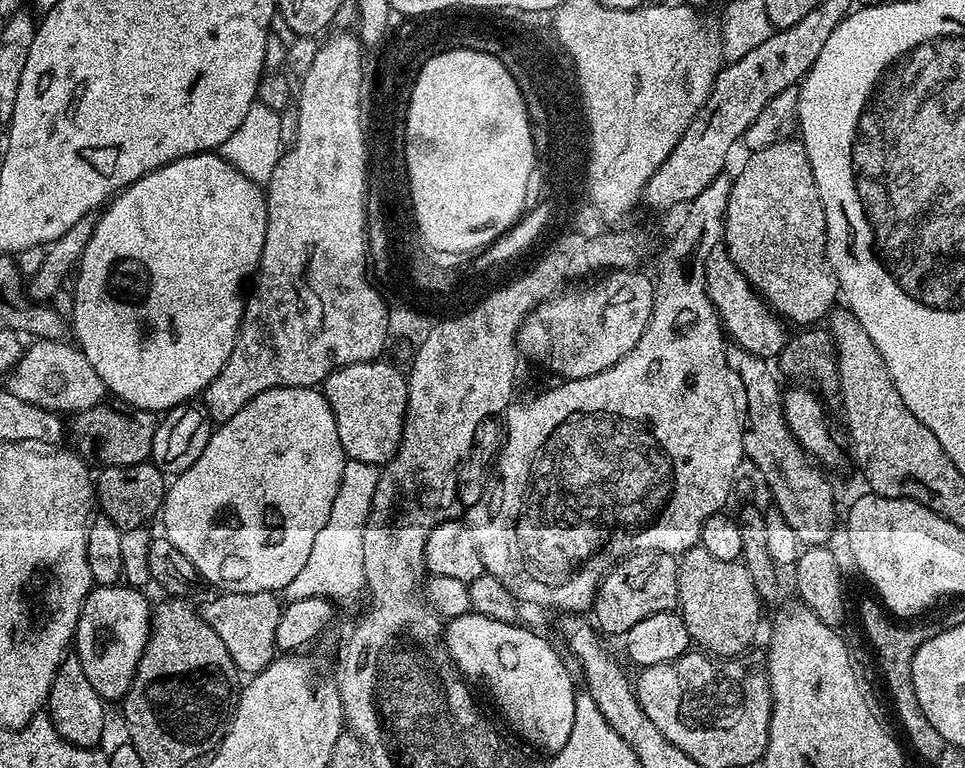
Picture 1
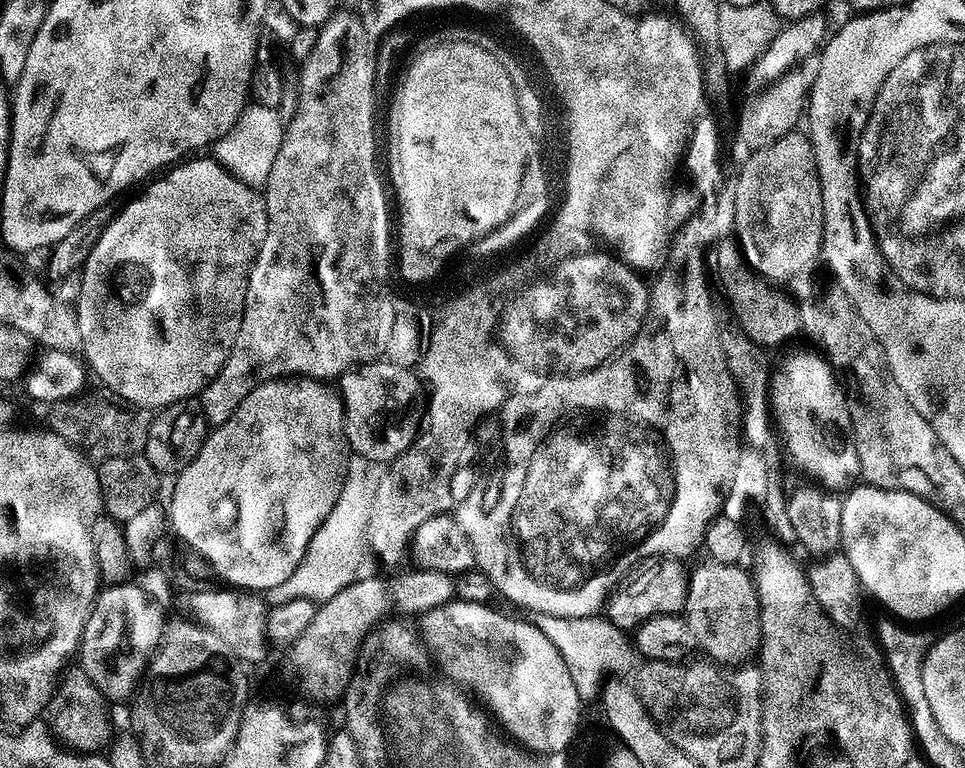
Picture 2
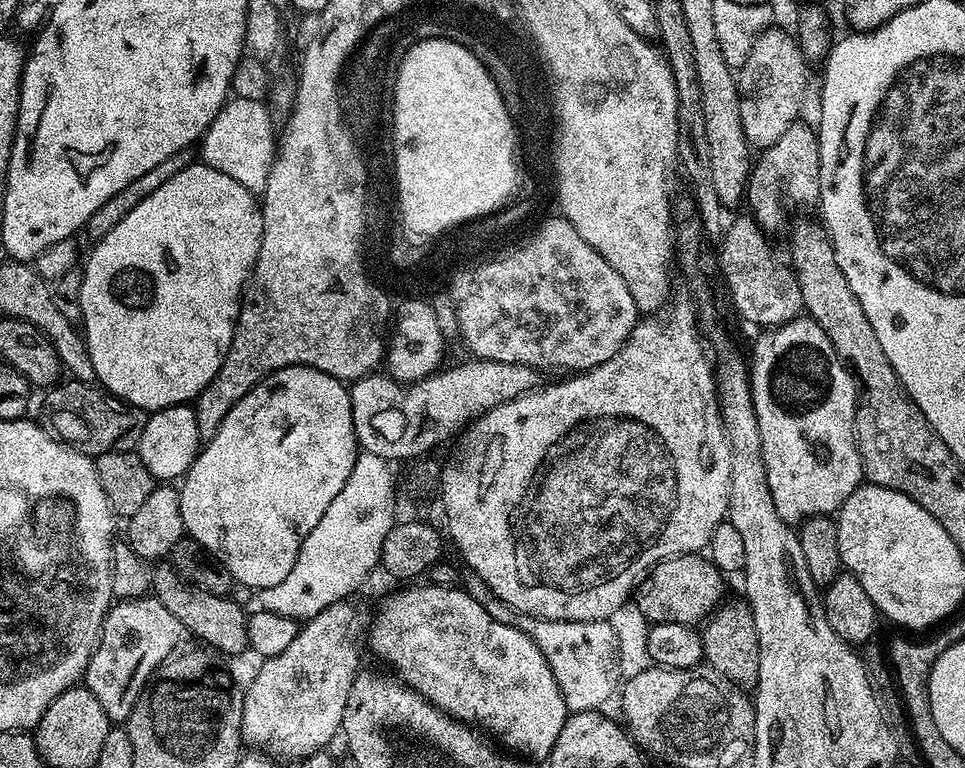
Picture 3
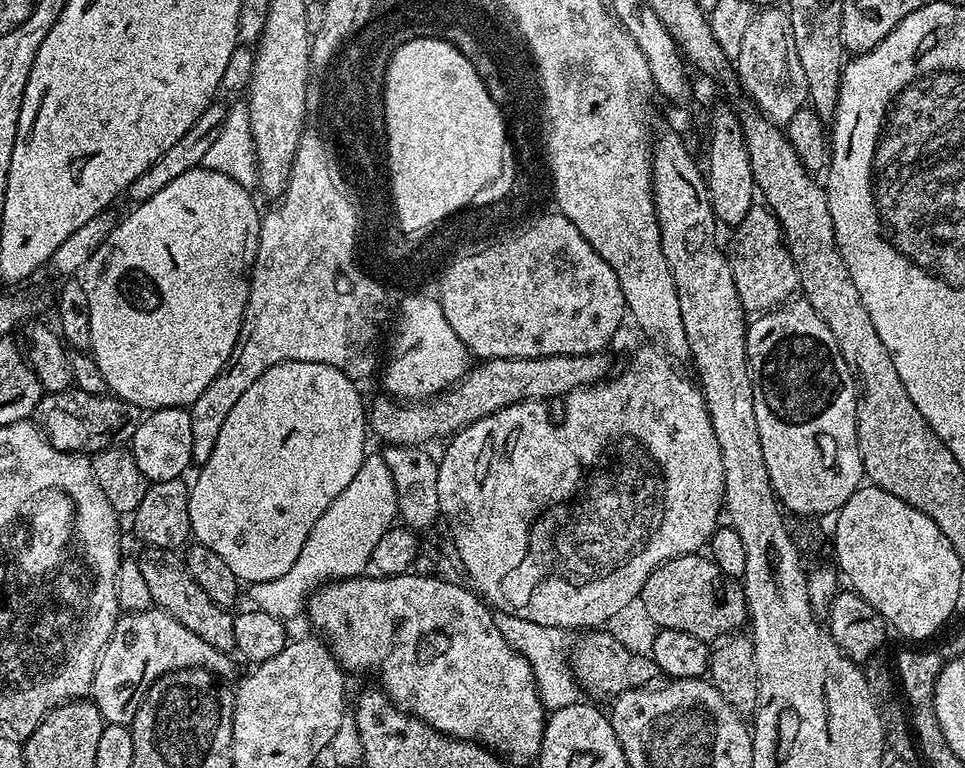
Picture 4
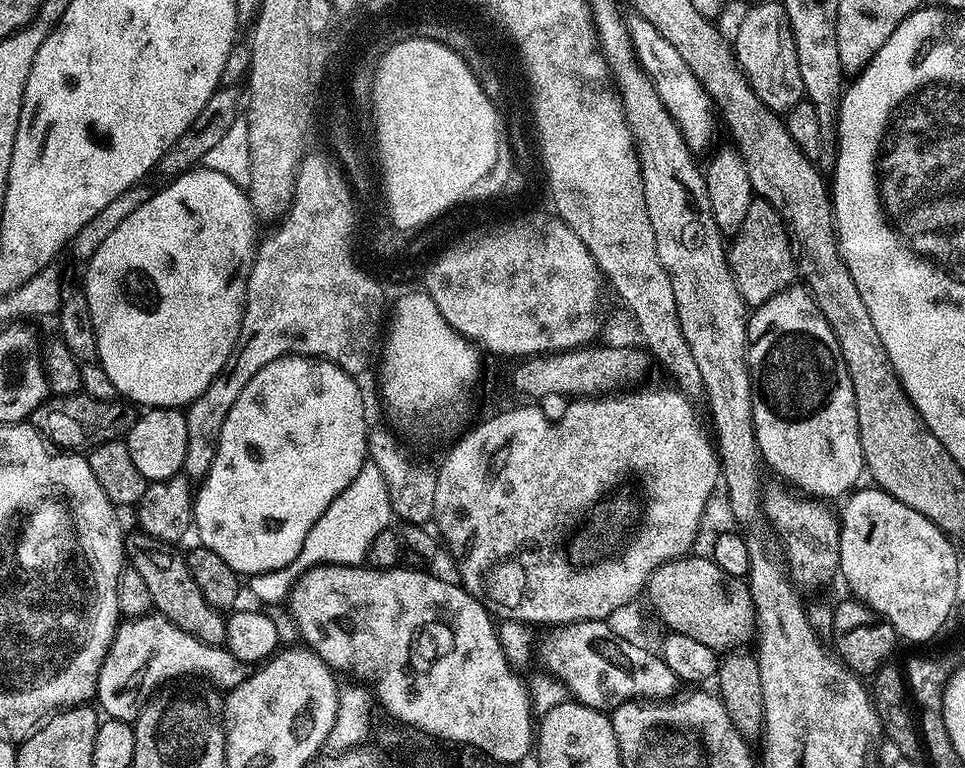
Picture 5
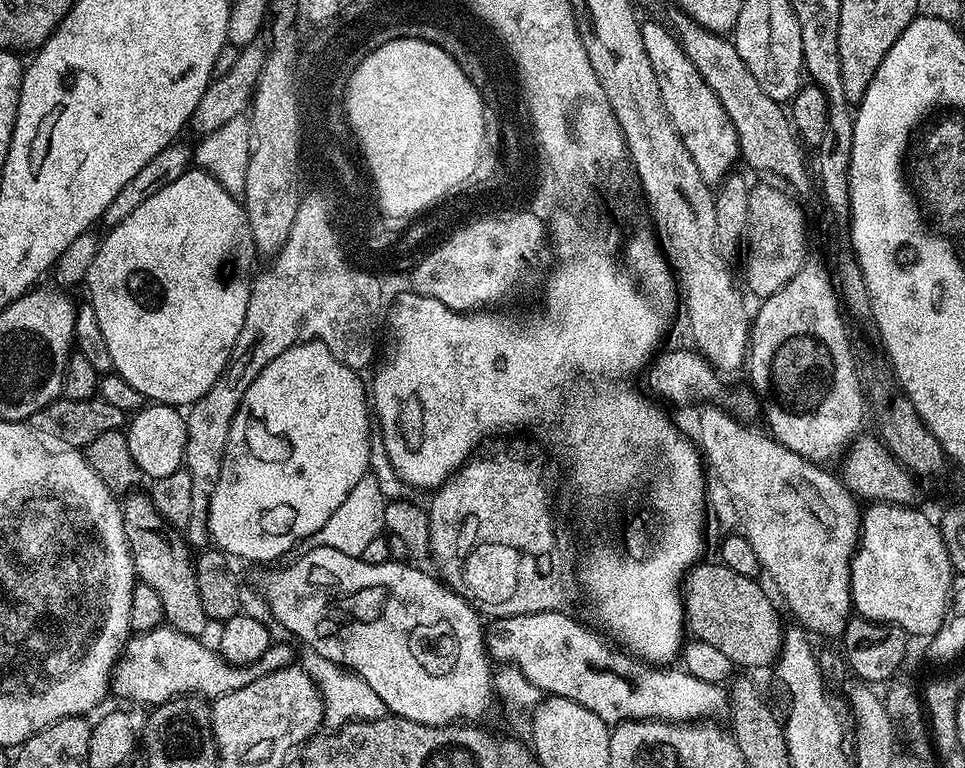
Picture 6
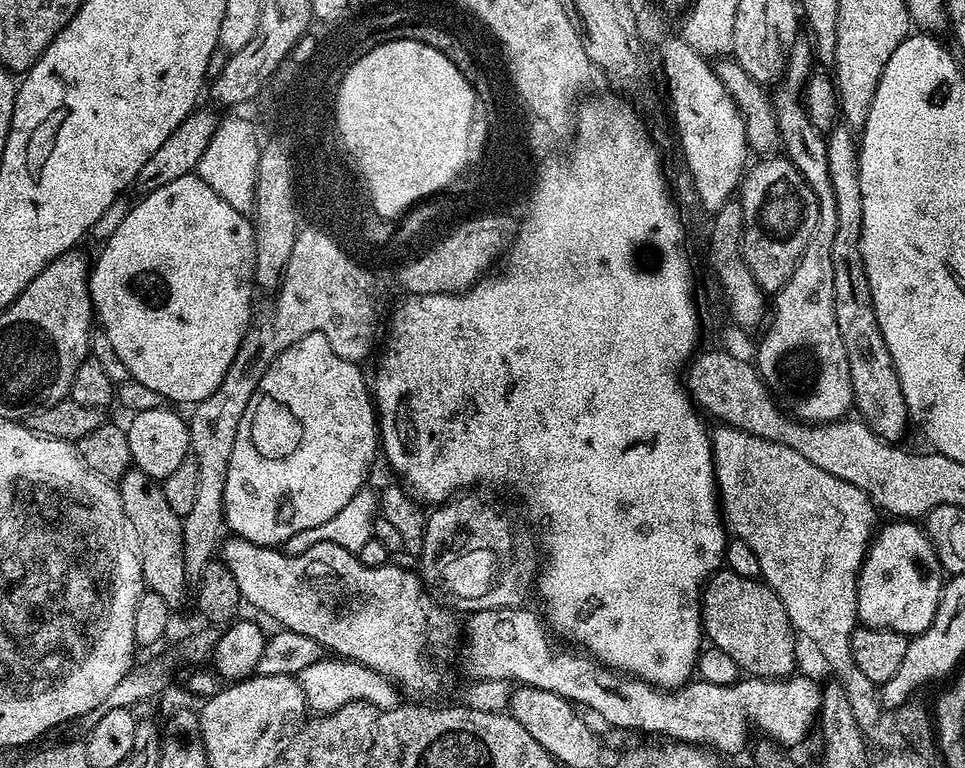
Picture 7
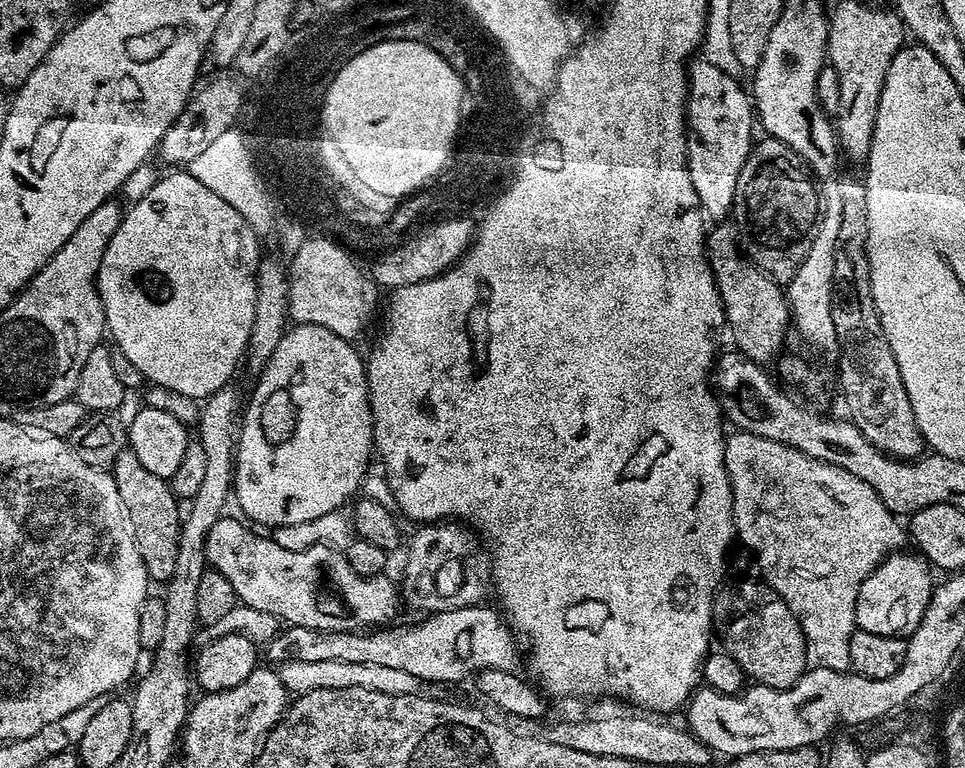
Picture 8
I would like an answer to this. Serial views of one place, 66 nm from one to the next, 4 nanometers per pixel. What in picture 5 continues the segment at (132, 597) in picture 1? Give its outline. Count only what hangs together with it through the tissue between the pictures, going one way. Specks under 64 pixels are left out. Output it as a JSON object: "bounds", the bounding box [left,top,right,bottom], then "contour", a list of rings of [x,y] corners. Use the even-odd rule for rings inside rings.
{"bounds":[94,614,253,722],"contour":[[[149,614],[137,620],[125,619],[117,627],[100,667],[94,700],[107,719],[134,722],[154,693],[167,685],[164,684],[167,680],[196,676],[192,678],[199,678],[217,690],[231,690],[242,686],[253,671],[253,665],[234,658],[227,648],[202,642],[186,634],[186,630],[178,630],[166,617]]]}

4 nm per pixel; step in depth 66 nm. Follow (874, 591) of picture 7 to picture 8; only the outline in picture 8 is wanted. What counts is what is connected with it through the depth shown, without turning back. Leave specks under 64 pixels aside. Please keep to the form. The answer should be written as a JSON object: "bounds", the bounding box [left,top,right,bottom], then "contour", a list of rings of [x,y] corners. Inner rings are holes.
{"bounds":[856,554,934,638],"contour":[[[919,554],[915,555],[914,558],[902,557],[888,557],[868,575],[866,582],[862,582],[862,586],[856,595],[856,627],[859,631],[907,638],[912,635],[914,630],[918,630],[918,626],[922,622],[922,616],[926,614],[926,608],[930,606],[930,598],[934,587],[933,569],[928,561]]]}

